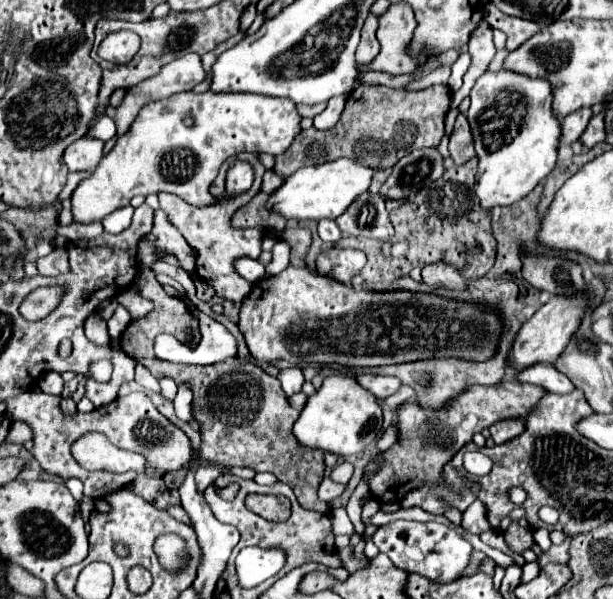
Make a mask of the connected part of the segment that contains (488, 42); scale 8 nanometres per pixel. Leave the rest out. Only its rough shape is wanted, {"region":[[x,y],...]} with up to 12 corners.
{"region":[[485,21],[469,39],[471,61],[450,110],[469,95],[495,55],[493,29]]}

